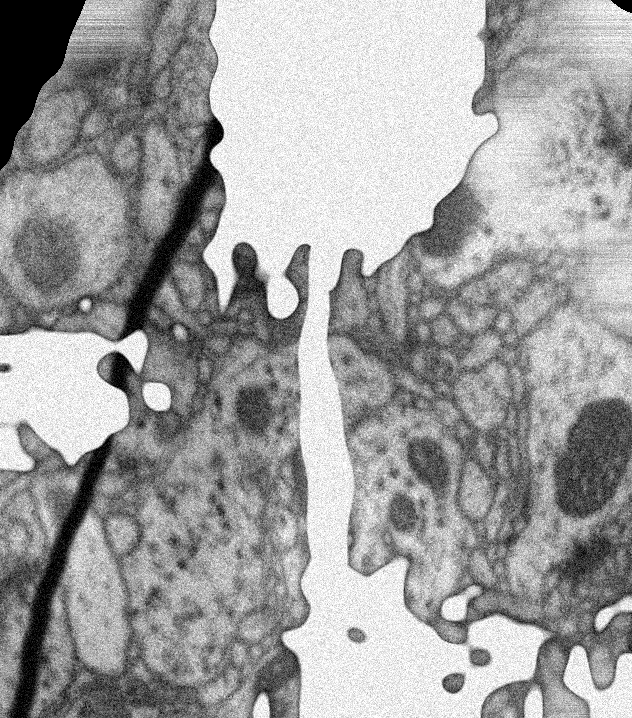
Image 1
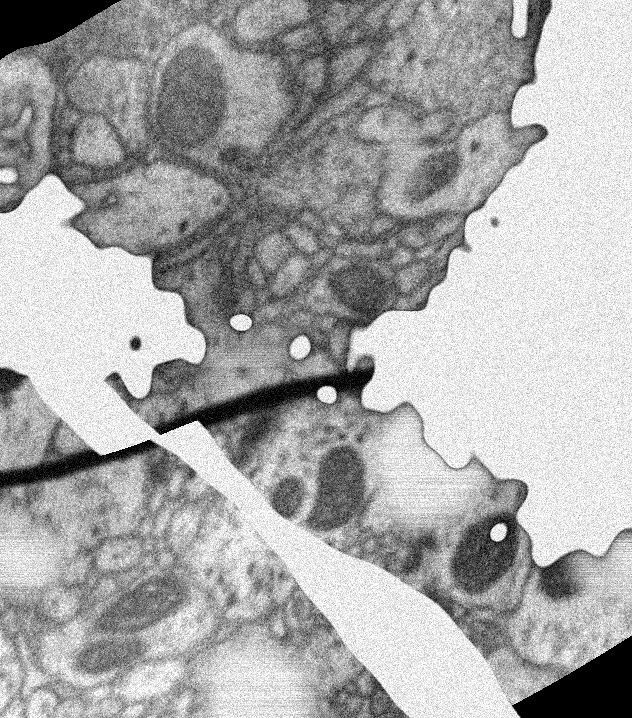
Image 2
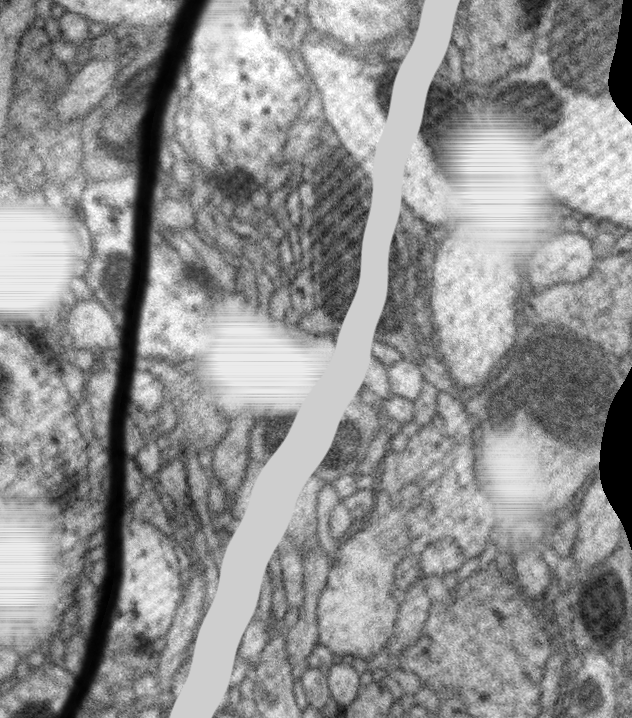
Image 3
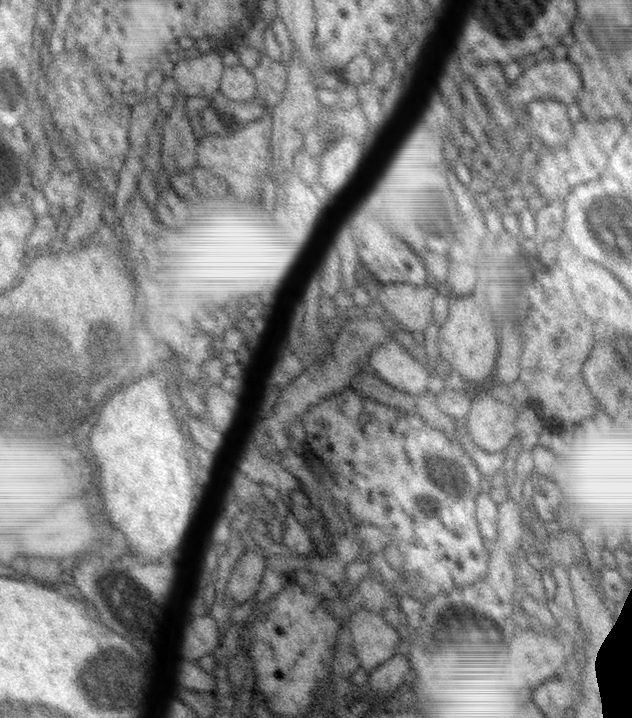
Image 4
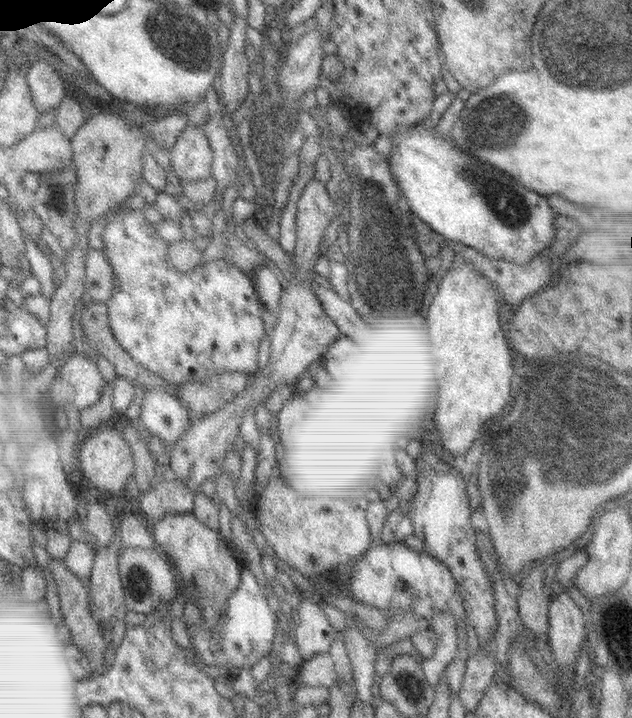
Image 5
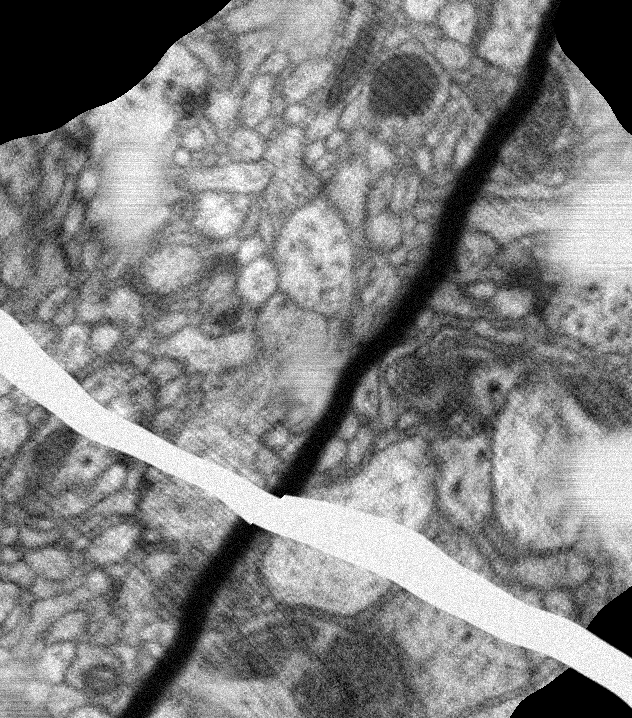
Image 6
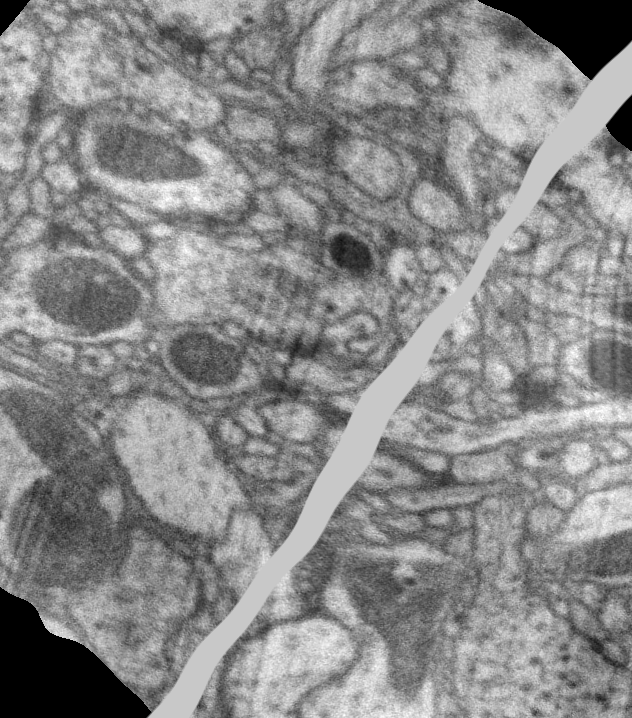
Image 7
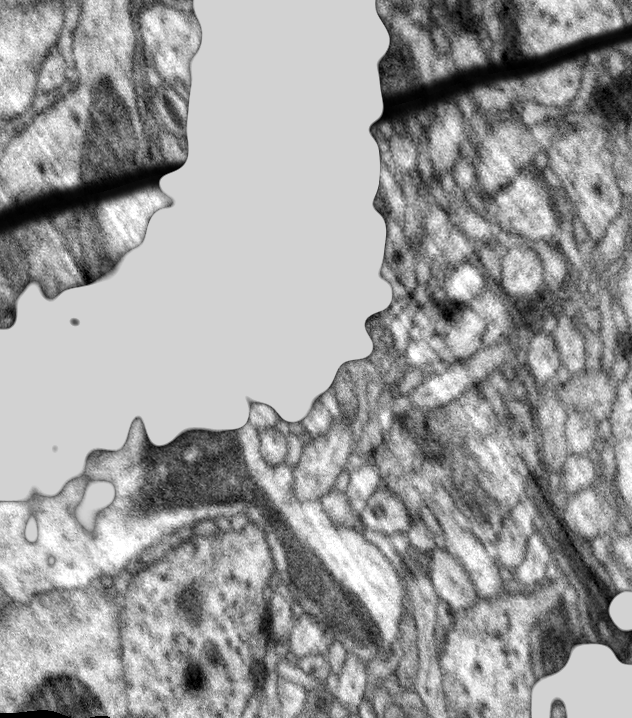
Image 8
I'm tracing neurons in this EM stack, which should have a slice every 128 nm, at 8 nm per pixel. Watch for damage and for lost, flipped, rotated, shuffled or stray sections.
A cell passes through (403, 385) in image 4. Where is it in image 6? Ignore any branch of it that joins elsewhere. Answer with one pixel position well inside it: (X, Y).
(258, 281)

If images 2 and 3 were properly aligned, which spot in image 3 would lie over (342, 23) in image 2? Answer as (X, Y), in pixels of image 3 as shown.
(564, 560)

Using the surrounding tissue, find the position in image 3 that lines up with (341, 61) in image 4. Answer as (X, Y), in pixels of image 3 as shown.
(260, 717)

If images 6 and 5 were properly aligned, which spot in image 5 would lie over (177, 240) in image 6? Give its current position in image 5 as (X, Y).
(75, 448)

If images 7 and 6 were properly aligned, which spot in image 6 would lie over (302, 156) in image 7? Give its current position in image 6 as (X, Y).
(111, 320)

